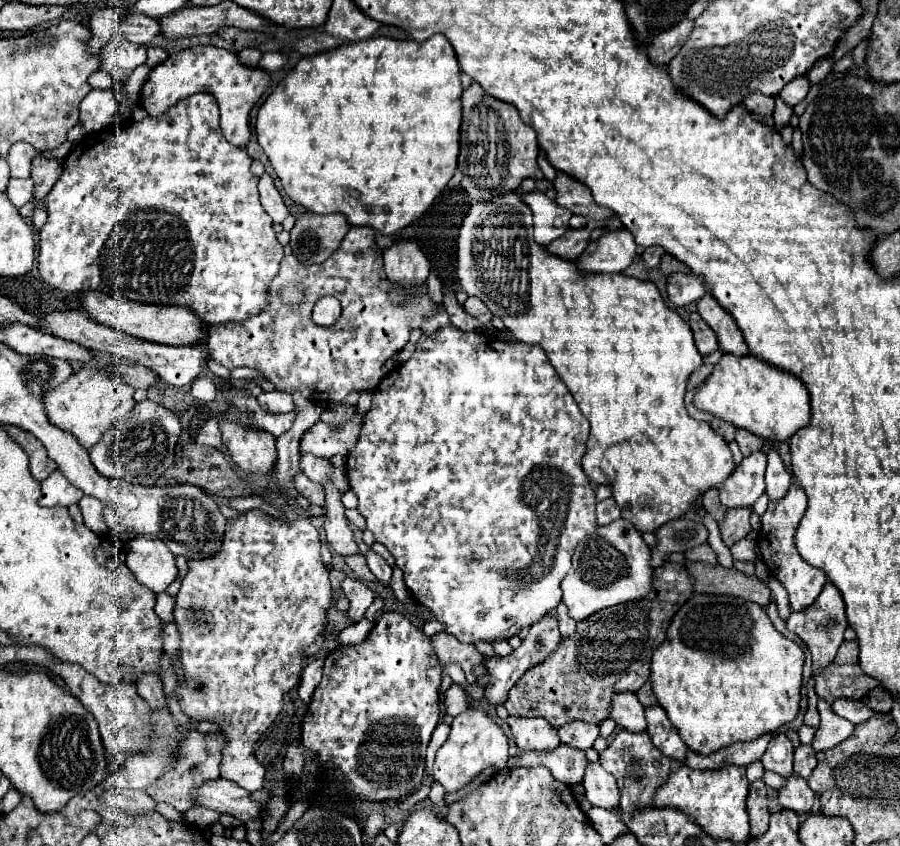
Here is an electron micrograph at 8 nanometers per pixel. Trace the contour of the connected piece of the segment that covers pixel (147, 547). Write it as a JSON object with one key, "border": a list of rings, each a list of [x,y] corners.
{"border":[[[135,537],[129,541],[127,567],[135,579],[153,593],[163,593],[177,577],[175,555],[157,537]]]}

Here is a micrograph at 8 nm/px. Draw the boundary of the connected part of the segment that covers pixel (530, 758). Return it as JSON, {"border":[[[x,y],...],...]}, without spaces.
{"border":[[[561,743],[553,751],[529,751],[529,753],[521,753],[519,757],[511,757],[509,765],[511,767],[539,767],[541,765],[549,769],[557,781],[569,785],[569,783],[583,781],[587,759],[583,751]]]}

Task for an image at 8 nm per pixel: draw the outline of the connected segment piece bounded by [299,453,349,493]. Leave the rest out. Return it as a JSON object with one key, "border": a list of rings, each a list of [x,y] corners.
{"border":[[[301,453],[299,457],[301,461],[301,471],[315,483],[323,483],[327,479],[333,479],[335,487],[345,493],[349,489],[349,483],[343,475],[341,469],[335,469],[327,459],[321,459],[321,457],[313,457],[313,453]]]}

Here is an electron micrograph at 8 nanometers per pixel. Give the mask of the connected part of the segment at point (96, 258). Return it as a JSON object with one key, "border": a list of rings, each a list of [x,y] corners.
{"border":[[[197,93],[193,97],[187,97],[185,101],[179,101],[163,113],[161,117],[145,117],[143,121],[125,121],[123,125],[114,127],[114,134],[103,131],[97,135],[83,137],[79,143],[75,143],[69,157],[63,161],[63,173],[45,197],[45,211],[47,211],[47,223],[39,231],[39,273],[55,289],[67,291],[67,293],[79,293],[79,291],[103,291],[103,293],[115,293],[121,297],[127,297],[131,301],[139,303],[153,303],[153,305],[181,305],[191,309],[205,325],[217,325],[217,323],[229,323],[229,321],[245,321],[249,317],[255,317],[265,309],[269,303],[269,283],[279,273],[279,261],[283,259],[283,247],[275,239],[273,221],[269,221],[269,215],[259,203],[259,191],[257,191],[257,177],[251,173],[253,159],[245,149],[239,149],[225,141],[221,127],[219,127],[219,109],[213,101],[213,95],[209,93]]]}

